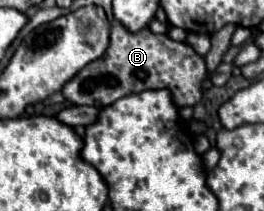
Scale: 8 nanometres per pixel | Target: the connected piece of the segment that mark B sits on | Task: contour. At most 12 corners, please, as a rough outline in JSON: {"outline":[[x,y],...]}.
{"outline":[[113,21],[103,57],[63,87],[105,107],[169,87],[175,105],[203,97],[209,71],[191,45],[129,33]]}

